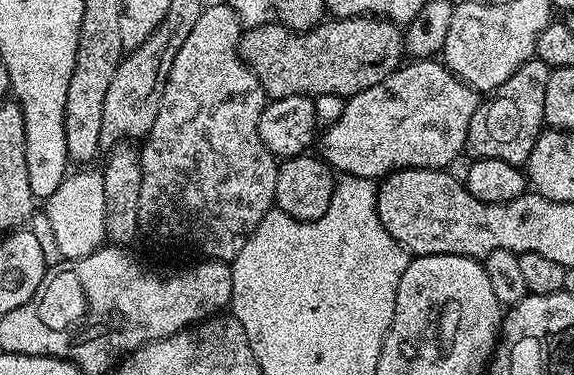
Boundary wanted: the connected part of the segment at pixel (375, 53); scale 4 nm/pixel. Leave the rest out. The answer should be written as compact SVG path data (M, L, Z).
M344 16L324 19L307 32L293 32L278 22L248 27L239 38L239 57L253 74L257 74L257 82L261 82L267 97L280 100L294 96L314 98L321 94L337 94L344 98L356 96L361 90L369 90L369 86L377 86L377 82L389 78L389 74L404 63L405 53L400 25L373 16Z

